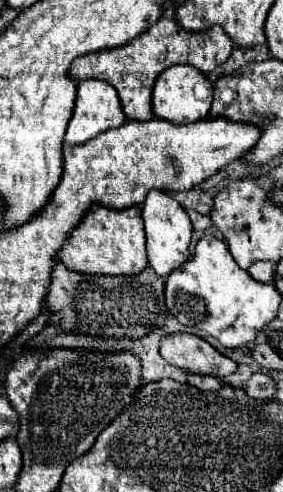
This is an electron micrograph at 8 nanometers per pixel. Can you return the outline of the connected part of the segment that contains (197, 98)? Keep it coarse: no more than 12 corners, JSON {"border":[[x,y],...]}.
{"border":[[195,66],[163,70],[153,114],[171,124],[207,118],[213,84]]}

